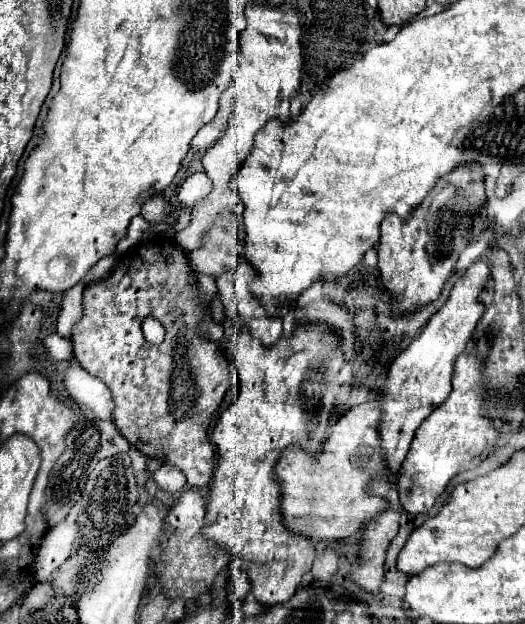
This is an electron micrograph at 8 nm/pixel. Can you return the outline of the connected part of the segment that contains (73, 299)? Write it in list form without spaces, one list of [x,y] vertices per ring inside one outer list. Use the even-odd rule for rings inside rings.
[[[85,280],[77,282],[71,290],[65,292],[63,300],[61,300],[61,310],[57,320],[57,333],[61,334],[63,338],[71,338],[73,336],[73,328],[75,324],[81,320],[83,310],[83,290],[85,290]]]

